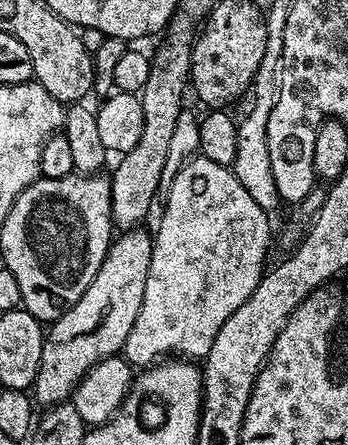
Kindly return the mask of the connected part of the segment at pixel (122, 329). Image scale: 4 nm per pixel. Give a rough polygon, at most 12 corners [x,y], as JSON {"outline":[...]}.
{"outline":[[122,230],[67,313],[48,324],[31,388],[66,402],[124,350],[153,235]]}

